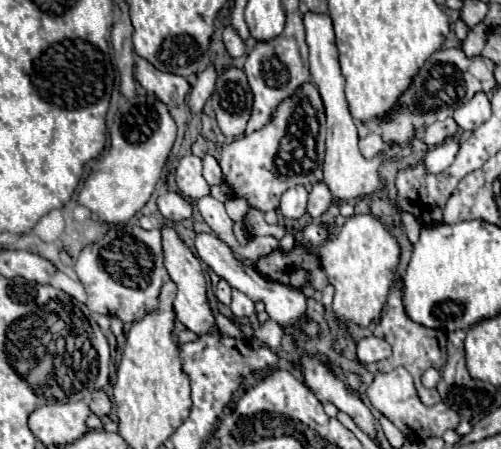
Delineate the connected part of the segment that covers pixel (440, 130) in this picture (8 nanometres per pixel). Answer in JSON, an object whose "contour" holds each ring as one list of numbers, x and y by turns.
{"contour":[[446,118,446,120,442,120,442,122,434,122,434,124,426,126,422,140,424,140,426,146,438,146,438,144,442,144,446,138,454,136,456,130,458,130,458,124,454,122,454,118]]}

